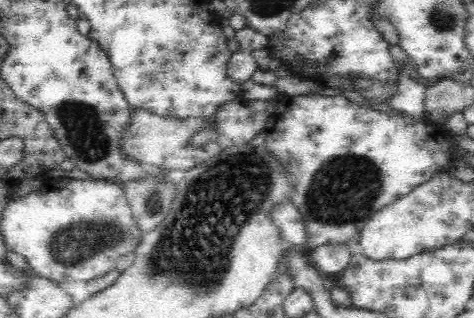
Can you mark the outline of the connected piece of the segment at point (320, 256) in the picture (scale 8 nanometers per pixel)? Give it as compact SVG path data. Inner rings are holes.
M327 244L311 254L311 264L318 272L330 274L337 280L352 258L351 250L345 246Z

